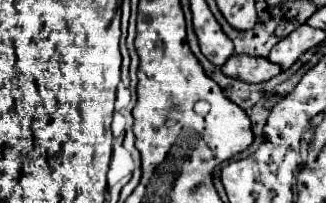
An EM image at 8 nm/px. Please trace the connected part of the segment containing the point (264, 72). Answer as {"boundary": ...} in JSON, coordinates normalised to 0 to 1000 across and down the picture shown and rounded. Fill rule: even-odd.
{"boundary":[[[712,271],[687,320],[681,360],[712,389],[736,389],[748,409],[810,409],[853,369],[865,340],[828,310],[810,281],[767,281],[767,271]]]}

